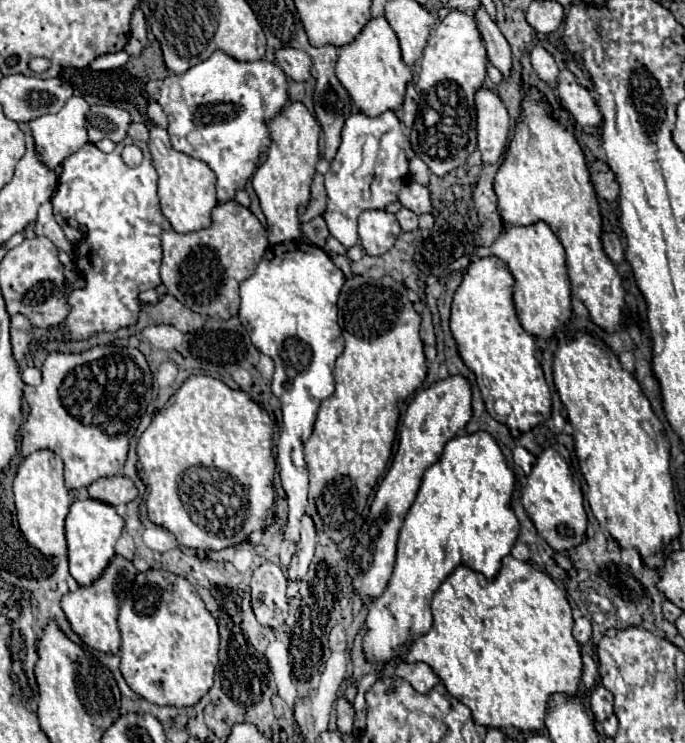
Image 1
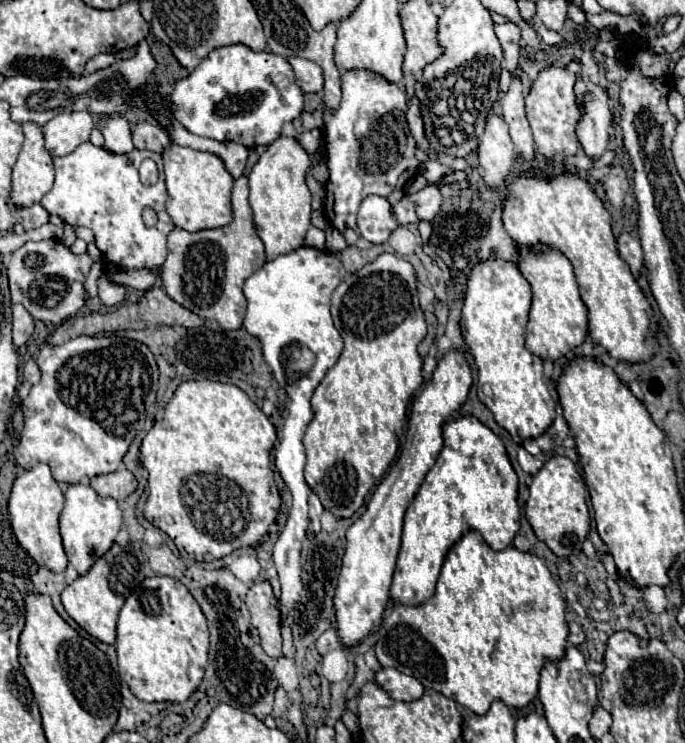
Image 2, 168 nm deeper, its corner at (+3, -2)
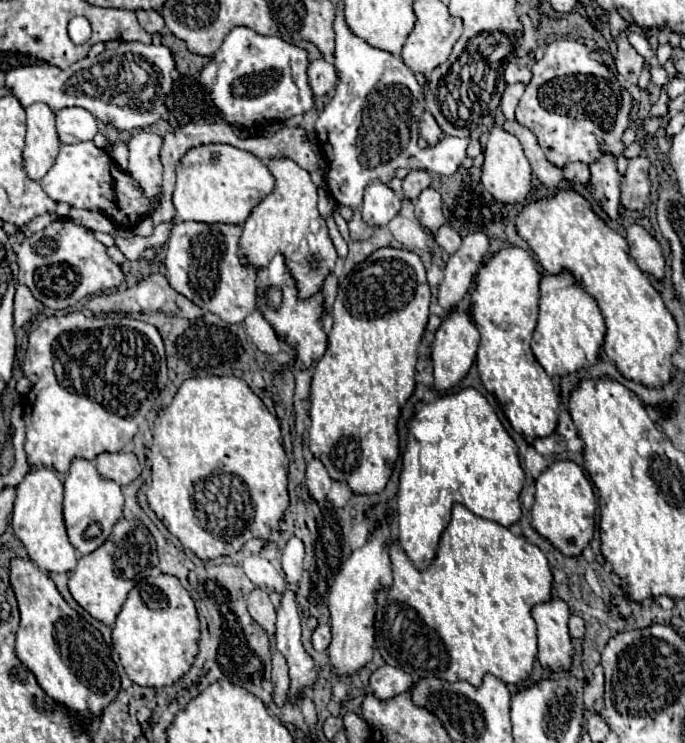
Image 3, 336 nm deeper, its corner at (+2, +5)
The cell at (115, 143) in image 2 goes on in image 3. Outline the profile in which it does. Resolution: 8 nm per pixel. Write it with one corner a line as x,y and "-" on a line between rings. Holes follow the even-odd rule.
115,141
111,145
111,159
125,171
127,169
127,159
129,159
129,147
125,141

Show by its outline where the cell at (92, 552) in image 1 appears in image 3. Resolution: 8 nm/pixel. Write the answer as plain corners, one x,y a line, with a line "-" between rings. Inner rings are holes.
75,459
71,463
69,475
65,477
65,501
63,501
63,517
65,529
71,545
81,553
89,555
99,549
111,535
113,525
123,515
123,493
115,481
103,479
95,465
85,459

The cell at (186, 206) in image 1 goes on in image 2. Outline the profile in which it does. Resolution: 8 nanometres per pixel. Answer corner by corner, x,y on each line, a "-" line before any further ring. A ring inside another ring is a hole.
172,144
162,154
162,158
164,158
166,188
168,188
166,210
176,226
188,232
198,232
206,228
220,228
232,222
230,194
232,194
234,178
226,170
222,158
210,152
198,152
178,144

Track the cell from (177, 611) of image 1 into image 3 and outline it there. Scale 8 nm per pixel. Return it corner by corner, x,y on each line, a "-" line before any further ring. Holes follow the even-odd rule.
151,575
145,581
137,583
129,595
125,605
121,607
115,627
113,627
113,649
119,653
121,665
129,679
141,687
165,687
179,681
193,665
197,657
197,641
201,635
201,623
197,617
197,609
187,589
173,575

